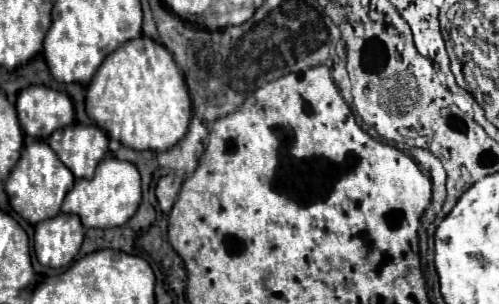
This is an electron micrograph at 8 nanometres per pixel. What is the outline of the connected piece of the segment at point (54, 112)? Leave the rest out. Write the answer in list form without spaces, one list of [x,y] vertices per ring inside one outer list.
[[[32,85],[18,95],[18,121],[22,131],[34,139],[48,139],[56,129],[74,123],[74,107],[66,93]]]

